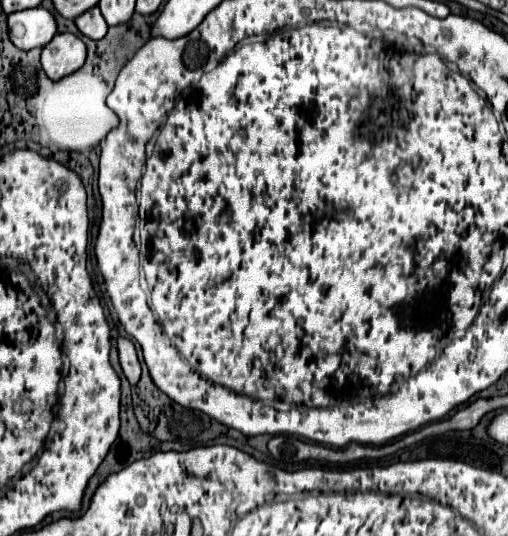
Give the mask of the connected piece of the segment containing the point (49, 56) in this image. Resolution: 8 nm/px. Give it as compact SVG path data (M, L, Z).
M57 34L41 54L41 64L51 80L61 80L77 72L87 58L87 48L75 34Z

